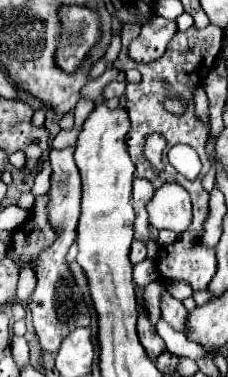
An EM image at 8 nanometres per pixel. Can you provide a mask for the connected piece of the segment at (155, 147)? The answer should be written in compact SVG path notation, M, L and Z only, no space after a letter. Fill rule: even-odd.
M149 135L147 143L145 143L145 157L149 159L149 163L159 171L161 169L161 151L165 149L165 139L161 135Z

